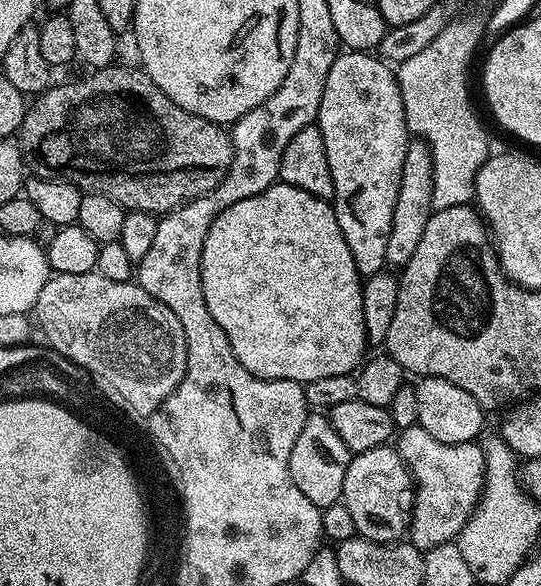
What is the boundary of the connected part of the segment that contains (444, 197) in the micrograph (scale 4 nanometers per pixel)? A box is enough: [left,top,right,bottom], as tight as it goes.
[396,21,492,210]

